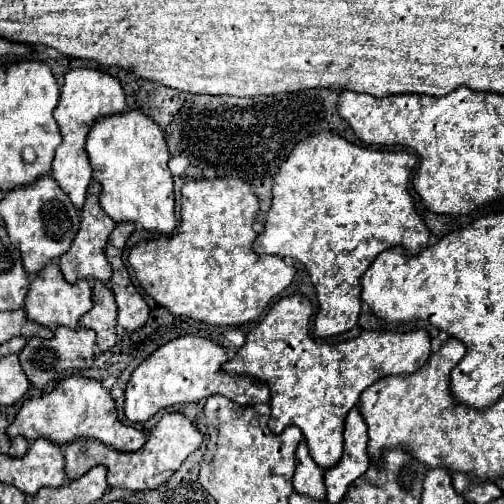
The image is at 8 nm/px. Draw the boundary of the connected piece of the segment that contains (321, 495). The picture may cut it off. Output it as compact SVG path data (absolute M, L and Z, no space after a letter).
M301 440L297 446L297 468L293 476L293 488L299 494L311 496L315 500L325 500L325 484L323 484L323 468L313 462L307 450L307 442Z

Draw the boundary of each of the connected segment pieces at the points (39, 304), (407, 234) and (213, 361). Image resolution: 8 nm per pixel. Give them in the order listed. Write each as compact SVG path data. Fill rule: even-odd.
M55 262L47 264L47 268L41 268L35 276L31 276L31 284L29 284L27 300L25 300L25 312L27 312L29 320L43 324L47 328L57 328L57 326L77 328L81 316L85 312L89 312L91 308L93 308L93 300L91 300L89 282L79 280L75 284L69 284L63 278L63 274Z
M319 132L301 140L275 174L271 208L263 232L253 242L253 252L293 258L307 266L319 300L319 312L315 318L317 338L347 332L357 324L361 312L361 276L379 252L393 246L405 246L409 254L419 254L427 248L429 230L415 212L413 198L407 190L415 164L415 154L407 150L371 150L351 144L331 132Z
M195 334L179 336L159 346L151 356L147 356L125 390L125 416L131 422L145 422L153 418L161 408L179 404L179 402L203 402L211 394L223 394L229 400L241 406L253 406L261 402L269 402L269 390L263 382L249 376L231 376L221 366L227 362L227 352L223 346L215 344L209 338L201 338Z

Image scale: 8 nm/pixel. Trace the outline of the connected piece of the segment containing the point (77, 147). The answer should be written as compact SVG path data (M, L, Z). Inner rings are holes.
M75 68L65 74L65 82L59 94L59 104L53 112L59 130L61 130L62 142L57 146L55 160L53 160L53 170L51 176L57 180L57 184L63 188L63 192L71 198L71 202L81 208L85 202L85 192L91 182L91 164L85 152L85 138L87 132L91 130L91 124L99 116L109 116L123 112L127 108L125 104L125 94L121 88L121 82L113 78L111 74L105 74L95 68Z

